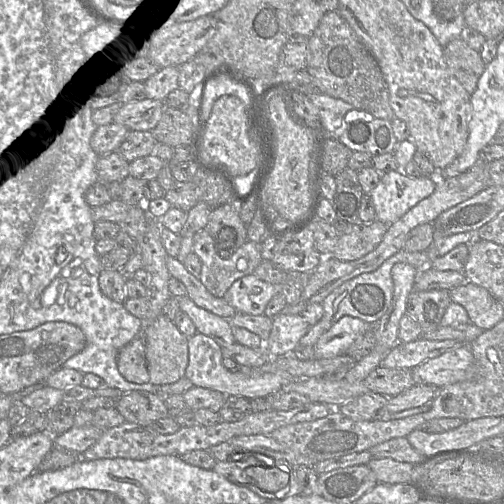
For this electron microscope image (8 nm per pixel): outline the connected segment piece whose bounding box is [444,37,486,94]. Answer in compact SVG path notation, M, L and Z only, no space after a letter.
M459 37L444 47L444 57L452 74L472 94L486 67L480 52Z

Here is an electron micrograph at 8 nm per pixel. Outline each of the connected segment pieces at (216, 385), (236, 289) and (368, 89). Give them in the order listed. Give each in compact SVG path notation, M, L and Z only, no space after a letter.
M197 332L188 338L188 364L184 377L194 386L204 387L226 396L242 396L249 400L270 394L279 394L281 389L293 381L286 373L246 374L240 369L228 370L222 365L222 348L212 338Z
M250 274L236 280L223 298L238 313L263 315L267 304L276 293L278 293L278 285Z
M337 11L326 12L308 38L306 70L320 93L343 100L375 118L391 121L395 117L377 60Z

